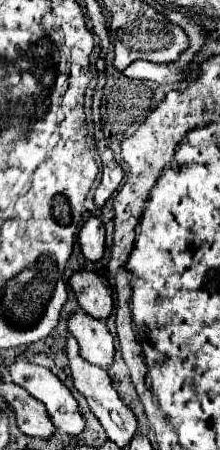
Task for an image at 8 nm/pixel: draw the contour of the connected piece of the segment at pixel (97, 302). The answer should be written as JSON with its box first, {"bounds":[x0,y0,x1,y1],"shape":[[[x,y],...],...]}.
{"bounds":[68,271,112,319],"shape":[[[74,271],[68,279],[80,307],[96,317],[106,319],[112,311],[112,293],[110,287],[104,283],[102,277],[98,277],[92,271]]]}

